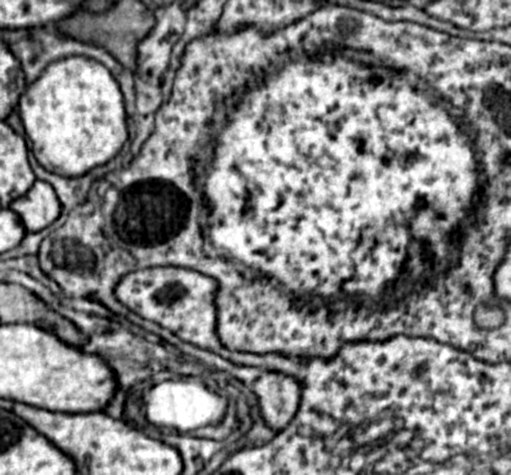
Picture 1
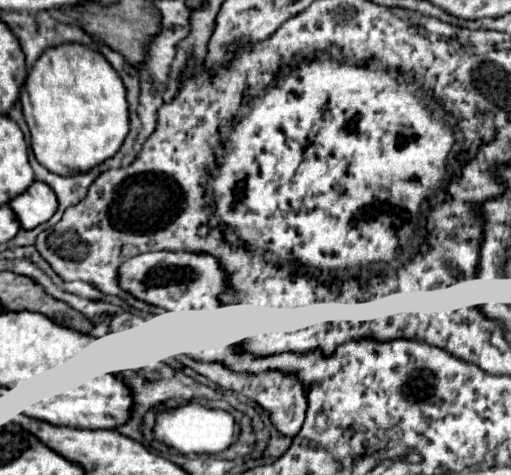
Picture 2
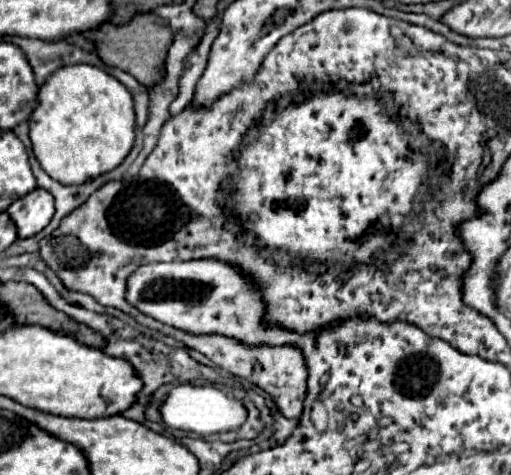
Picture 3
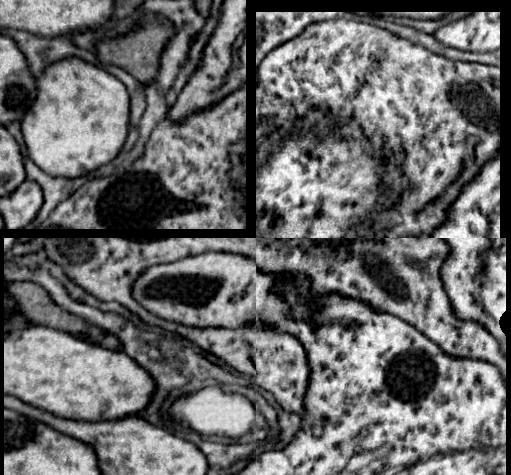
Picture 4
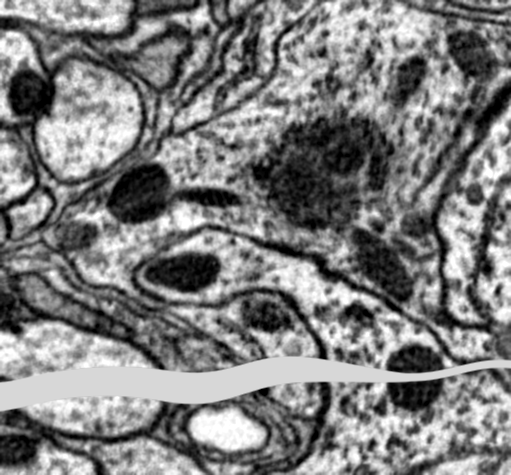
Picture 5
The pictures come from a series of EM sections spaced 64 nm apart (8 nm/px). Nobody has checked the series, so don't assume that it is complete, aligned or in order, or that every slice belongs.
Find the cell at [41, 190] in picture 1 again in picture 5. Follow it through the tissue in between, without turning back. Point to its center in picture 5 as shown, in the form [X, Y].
[26, 217]

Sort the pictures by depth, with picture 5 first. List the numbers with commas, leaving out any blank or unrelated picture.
5, 4, 3, 2, 1

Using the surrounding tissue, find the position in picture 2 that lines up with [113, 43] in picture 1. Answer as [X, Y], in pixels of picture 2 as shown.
[110, 29]

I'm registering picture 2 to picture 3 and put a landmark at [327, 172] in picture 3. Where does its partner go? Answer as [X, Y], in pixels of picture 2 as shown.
[323, 156]

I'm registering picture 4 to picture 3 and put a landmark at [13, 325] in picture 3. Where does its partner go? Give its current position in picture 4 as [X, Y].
[16, 325]

